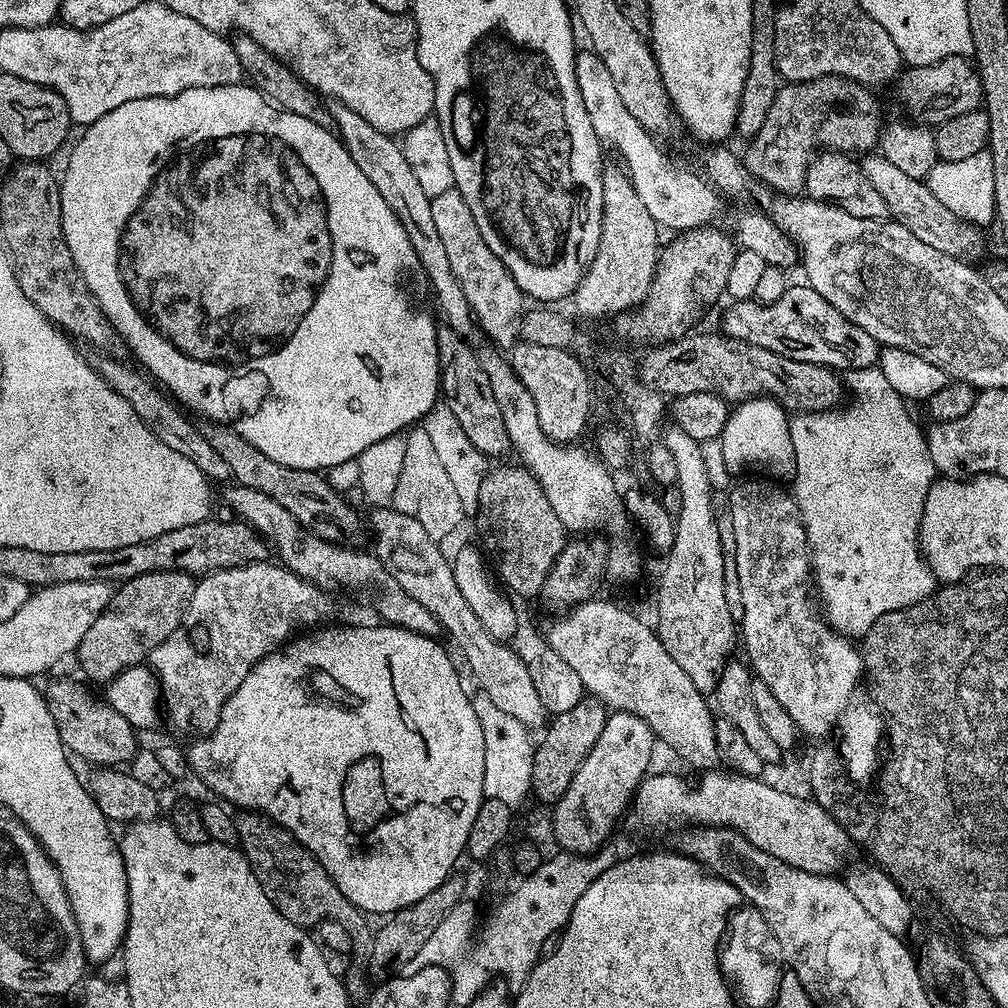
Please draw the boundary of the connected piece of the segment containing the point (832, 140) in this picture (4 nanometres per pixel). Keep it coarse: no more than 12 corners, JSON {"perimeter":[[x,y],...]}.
{"perimeter":[[839,76],[785,83],[742,163],[799,197],[812,148],[879,143],[869,87]]}

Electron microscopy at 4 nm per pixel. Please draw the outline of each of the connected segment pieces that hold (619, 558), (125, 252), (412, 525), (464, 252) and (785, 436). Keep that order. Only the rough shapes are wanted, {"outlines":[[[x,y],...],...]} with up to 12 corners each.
{"outlines":[[[511,363],[484,369],[509,445],[569,533],[612,528],[610,576],[639,576],[613,473],[556,443]],[[131,100],[59,181],[189,413],[307,472],[441,399],[428,275],[335,131]],[[370,513],[374,555],[464,651],[509,721],[550,713],[528,660],[491,637],[422,522]],[[455,187],[434,226],[477,327],[511,349],[526,297]],[[739,401],[720,435],[736,478],[796,474],[789,413]]]}

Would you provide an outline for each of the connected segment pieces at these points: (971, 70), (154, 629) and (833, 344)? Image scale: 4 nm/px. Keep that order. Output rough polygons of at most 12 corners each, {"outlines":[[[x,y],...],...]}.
{"outlines":[[[963,55],[900,72],[907,119],[939,126],[977,111],[979,71]],[[178,570],[121,583],[86,630],[80,668],[107,682],[143,665],[194,598]],[[807,286],[729,303],[733,340],[833,370],[882,349]]]}

